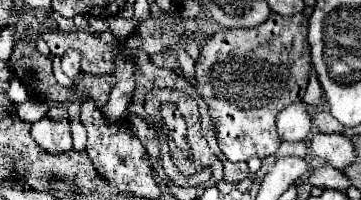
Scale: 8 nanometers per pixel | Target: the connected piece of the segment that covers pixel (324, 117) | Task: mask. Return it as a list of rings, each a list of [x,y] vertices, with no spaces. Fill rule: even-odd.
[[[322,98],[320,106],[318,106],[316,112],[314,112],[312,124],[314,124],[320,132],[338,132],[338,134],[344,134],[344,126],[338,124],[338,122],[332,118],[330,106],[328,106],[328,102],[326,102],[324,98]]]

